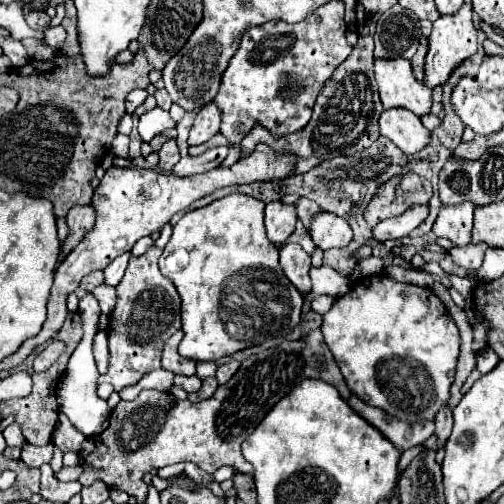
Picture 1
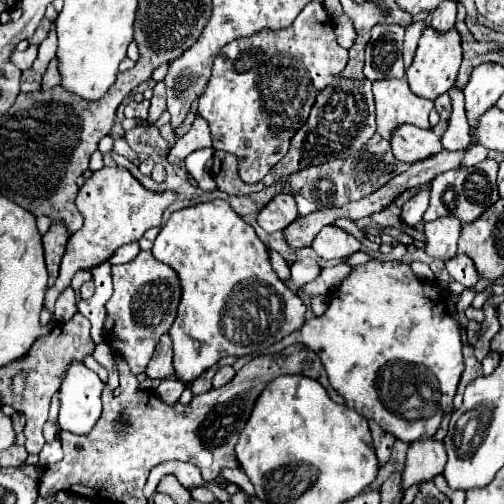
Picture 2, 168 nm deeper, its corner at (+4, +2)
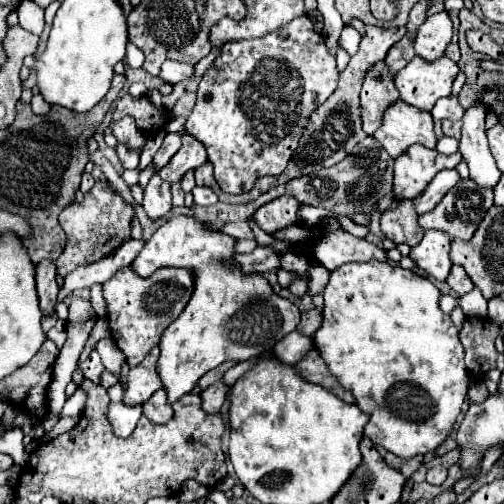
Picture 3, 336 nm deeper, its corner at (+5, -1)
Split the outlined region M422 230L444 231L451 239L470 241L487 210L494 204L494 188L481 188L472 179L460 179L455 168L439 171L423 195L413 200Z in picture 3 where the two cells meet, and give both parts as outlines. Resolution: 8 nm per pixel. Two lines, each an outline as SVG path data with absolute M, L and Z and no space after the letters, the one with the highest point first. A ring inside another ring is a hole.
M447 168L439 171L428 187L426 187L423 195L413 200L417 214L421 216L434 209L443 200L443 197L447 195L448 191L459 183L459 180L459 173L455 168Z
M460 179L438 205L418 218L422 230L444 231L451 239L470 241L487 210L494 204L494 188L481 188L472 179Z

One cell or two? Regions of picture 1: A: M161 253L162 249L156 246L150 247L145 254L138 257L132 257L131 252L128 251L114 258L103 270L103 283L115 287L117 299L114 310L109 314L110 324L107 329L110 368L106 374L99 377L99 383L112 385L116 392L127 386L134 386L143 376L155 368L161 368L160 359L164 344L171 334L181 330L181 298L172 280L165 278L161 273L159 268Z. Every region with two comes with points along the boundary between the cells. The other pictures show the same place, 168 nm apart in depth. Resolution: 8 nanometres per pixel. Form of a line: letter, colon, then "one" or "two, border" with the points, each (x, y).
A: two, border (131, 256), (126, 263), (123, 275), (115, 287)

